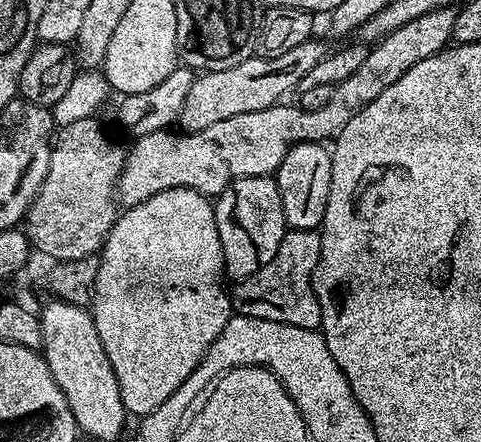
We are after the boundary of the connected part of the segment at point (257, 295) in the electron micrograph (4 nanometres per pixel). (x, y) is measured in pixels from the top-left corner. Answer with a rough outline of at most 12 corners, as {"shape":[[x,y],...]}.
{"shape":[[317,230],[231,286],[233,314],[319,330]]}

